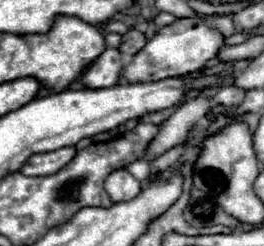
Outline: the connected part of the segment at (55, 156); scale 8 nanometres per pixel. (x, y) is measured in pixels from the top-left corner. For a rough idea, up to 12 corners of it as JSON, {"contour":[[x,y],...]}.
{"contour":[[73,146],[31,156],[25,176],[47,176],[75,156]]}

